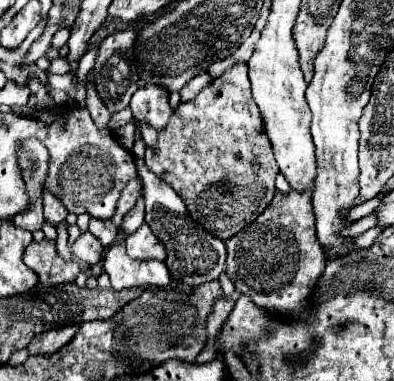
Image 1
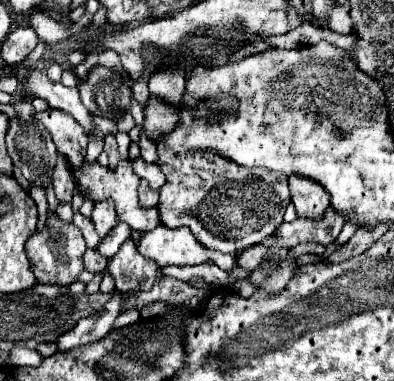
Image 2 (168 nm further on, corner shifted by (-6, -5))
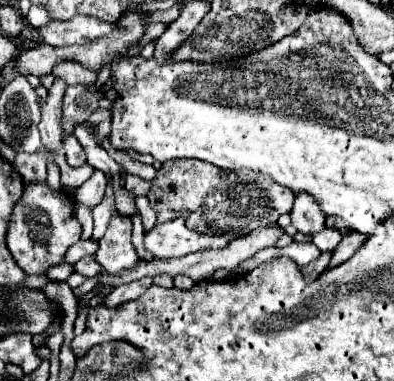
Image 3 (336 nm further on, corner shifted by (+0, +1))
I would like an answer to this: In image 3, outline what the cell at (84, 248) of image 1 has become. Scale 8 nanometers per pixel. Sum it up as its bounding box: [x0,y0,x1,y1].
[74,256,102,278]

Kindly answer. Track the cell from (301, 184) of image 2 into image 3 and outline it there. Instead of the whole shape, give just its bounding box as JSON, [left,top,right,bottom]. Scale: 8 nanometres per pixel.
[290,194,326,234]

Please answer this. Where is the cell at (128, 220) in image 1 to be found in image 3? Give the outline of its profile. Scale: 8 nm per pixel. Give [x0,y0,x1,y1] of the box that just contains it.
[64,240,98,266]

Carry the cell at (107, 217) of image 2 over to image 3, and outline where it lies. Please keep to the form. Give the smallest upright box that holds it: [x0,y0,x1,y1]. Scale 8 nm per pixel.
[76,170,106,208]

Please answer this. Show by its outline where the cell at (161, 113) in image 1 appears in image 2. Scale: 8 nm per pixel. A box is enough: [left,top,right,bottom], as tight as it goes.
[150,68,186,106]

